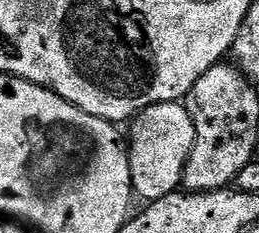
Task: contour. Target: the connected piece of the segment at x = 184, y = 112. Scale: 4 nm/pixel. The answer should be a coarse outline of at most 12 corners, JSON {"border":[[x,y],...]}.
{"border":[[180,101],[130,121],[132,189],[176,193],[196,143]]}

